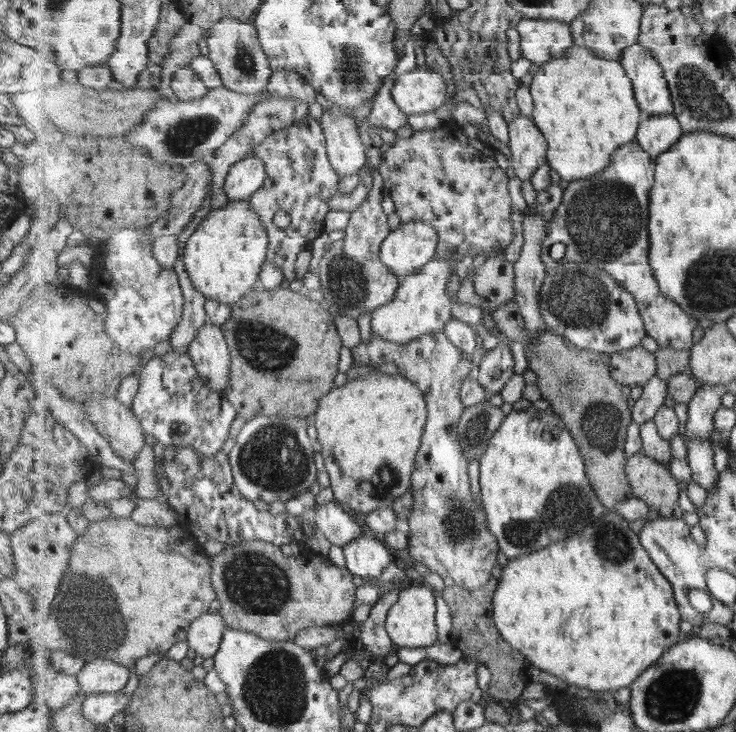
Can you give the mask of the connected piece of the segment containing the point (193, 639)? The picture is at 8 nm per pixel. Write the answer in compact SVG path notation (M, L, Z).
M219 612L197 618L192 622L187 638L190 651L203 658L214 658L228 627L228 622Z

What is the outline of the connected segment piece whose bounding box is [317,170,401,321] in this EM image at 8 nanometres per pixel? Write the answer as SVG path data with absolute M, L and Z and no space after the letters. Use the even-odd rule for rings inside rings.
M379 170L372 175L372 186L367 200L352 212L345 237L331 244L331 249L322 255L319 263L321 292L327 300L323 307L331 314L349 316L355 321L359 314L372 312L380 306L391 302L400 287L401 278L391 272L391 269L381 260L381 246L392 232L387 224L387 214L383 212L381 200L387 194L385 179Z

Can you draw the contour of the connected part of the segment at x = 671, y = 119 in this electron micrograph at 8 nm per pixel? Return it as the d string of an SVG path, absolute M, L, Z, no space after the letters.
M662 115L655 117L644 117L640 123L636 141L641 145L643 151L649 152L654 158L659 157L661 154L668 152L670 148L677 144L684 136L679 120L674 115Z

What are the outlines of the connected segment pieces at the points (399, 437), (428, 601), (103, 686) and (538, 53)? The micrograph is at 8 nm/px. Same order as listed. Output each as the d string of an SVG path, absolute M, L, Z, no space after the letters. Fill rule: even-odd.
M381 372L379 382L371 378L371 374L361 380L355 379L339 387L337 392L329 392L322 397L315 418L317 442L321 446L320 452L337 503L345 503L352 511L368 514L391 507L397 498L412 488L412 472L416 468L428 421L428 403L415 382L403 378L401 374L389 376Z
M418 581L409 584L400 594L400 600L396 606L389 612L388 620L386 621L389 637L397 647L412 647L422 648L431 647L437 638L437 622L435 622L435 594L433 586L422 584Z
M95 660L79 671L79 682L87 695L113 693L127 686L129 674L129 668L121 664L115 664L111 660Z
M521 19L517 25L522 56L535 65L565 57L575 45L570 23Z

